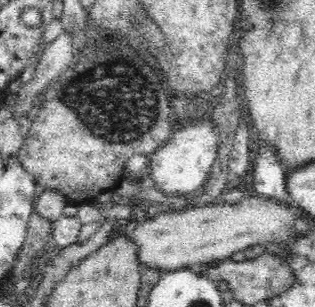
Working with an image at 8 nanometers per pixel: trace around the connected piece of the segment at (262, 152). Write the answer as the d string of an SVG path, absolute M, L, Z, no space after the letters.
M258 145L253 171L254 191L258 196L272 201L286 202L289 196L286 182L286 170L280 165L280 159L270 146Z

